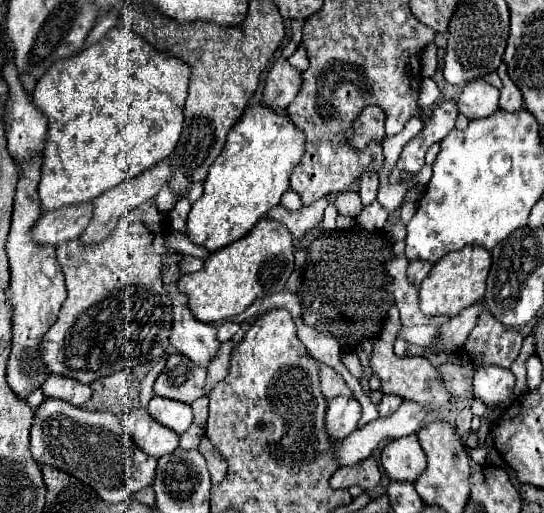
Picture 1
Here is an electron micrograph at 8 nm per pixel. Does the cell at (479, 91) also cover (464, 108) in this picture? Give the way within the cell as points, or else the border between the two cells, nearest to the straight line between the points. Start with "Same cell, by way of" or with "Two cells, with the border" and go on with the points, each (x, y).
Same cell, by way of (471, 101), (471, 110)

